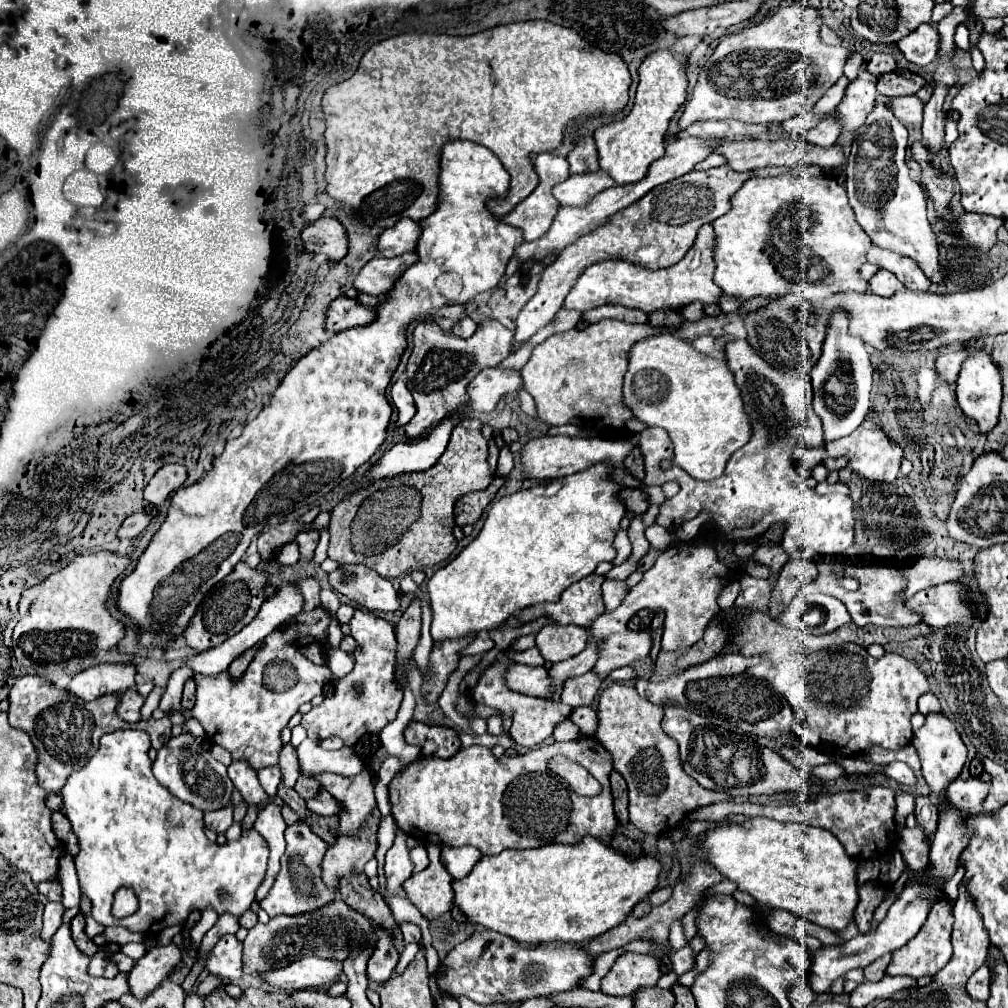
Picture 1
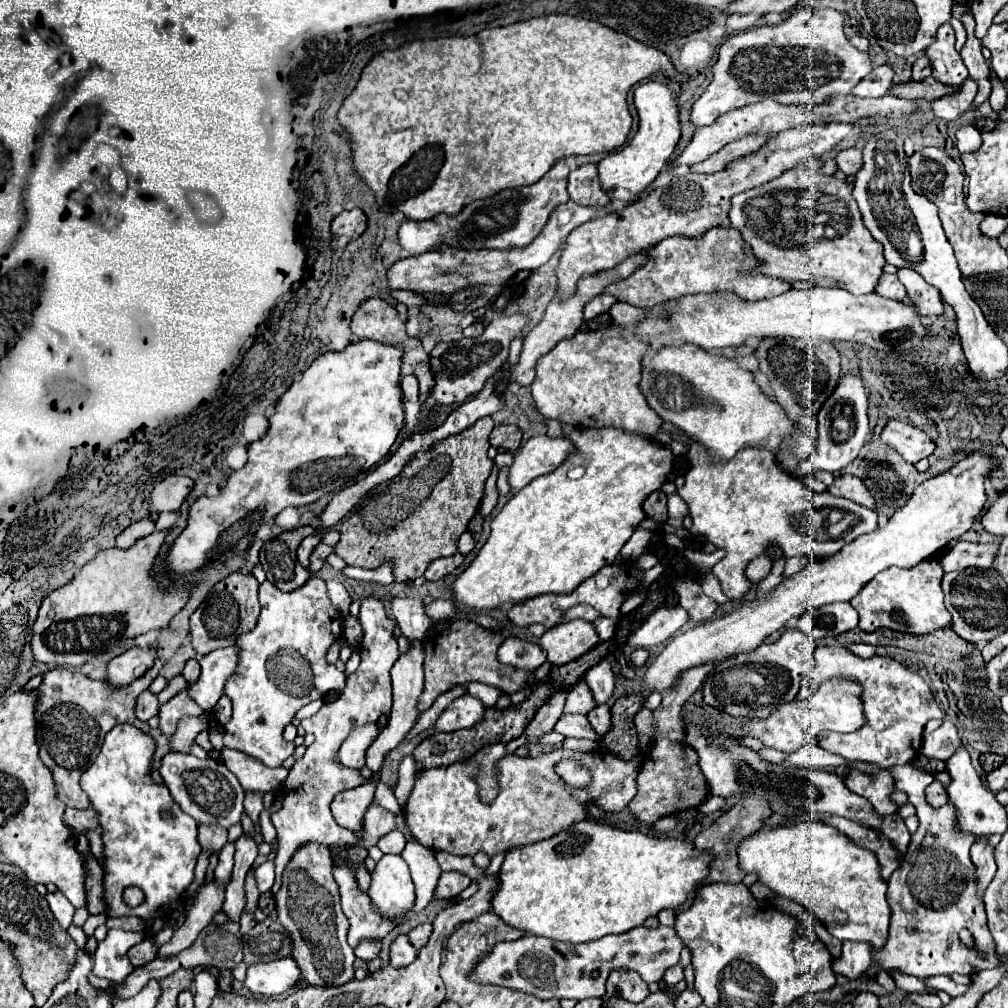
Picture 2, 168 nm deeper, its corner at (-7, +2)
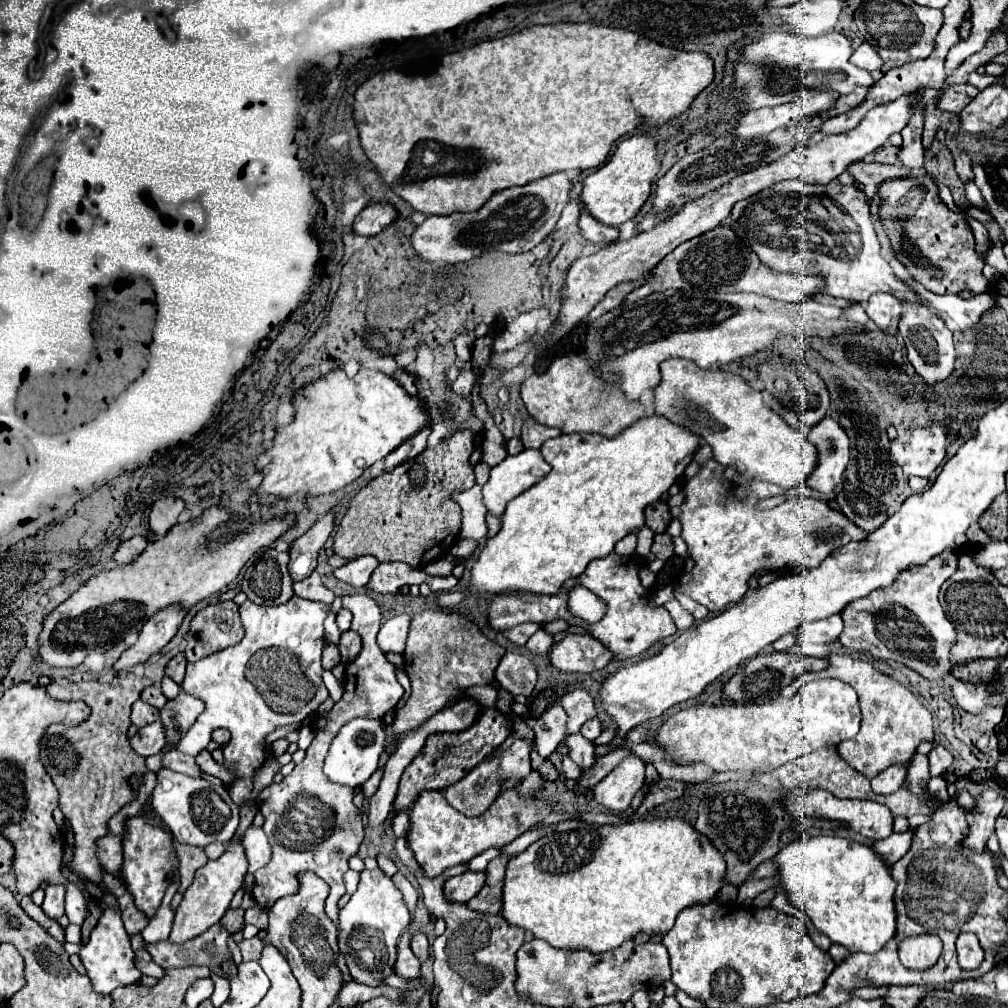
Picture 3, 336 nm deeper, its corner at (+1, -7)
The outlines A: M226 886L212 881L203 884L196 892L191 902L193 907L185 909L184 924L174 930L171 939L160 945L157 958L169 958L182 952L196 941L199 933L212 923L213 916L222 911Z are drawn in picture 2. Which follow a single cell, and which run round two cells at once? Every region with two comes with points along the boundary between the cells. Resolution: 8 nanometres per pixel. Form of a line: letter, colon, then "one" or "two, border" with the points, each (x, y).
A: one

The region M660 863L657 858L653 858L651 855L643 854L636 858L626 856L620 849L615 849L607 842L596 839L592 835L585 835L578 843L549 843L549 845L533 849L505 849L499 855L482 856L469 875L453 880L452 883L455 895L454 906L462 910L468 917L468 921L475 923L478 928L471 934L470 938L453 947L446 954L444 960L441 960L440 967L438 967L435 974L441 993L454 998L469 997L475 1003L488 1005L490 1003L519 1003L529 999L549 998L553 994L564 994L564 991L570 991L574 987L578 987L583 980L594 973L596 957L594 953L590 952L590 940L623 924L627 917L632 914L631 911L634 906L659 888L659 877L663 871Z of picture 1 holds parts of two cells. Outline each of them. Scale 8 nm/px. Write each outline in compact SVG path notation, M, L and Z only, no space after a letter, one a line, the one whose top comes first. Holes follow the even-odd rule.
M585 835L578 843L549 843L543 847L537 847L526 850L510 850L505 849L499 855L482 856L480 861L477 861L472 871L464 878L453 880L452 887L454 891L454 906L458 907L468 917L468 921L476 924L480 929L488 929L497 931L501 935L506 935L508 938L515 939L517 943L525 945L535 945L553 940L559 940L562 944L587 944L591 939L595 939L599 935L613 930L623 924L632 913L632 909L637 903L640 903L646 897L649 897L654 890L659 888L659 877L663 871L661 862L651 855L640 855L636 858L626 856L620 849L615 849L610 844L601 839L596 839L592 835Z
M476 928L470 938L446 954L435 975L441 993L450 997L469 997L481 1005L519 1003L564 994L578 987L594 973L595 958L587 944L562 944L553 940L525 945L497 931Z

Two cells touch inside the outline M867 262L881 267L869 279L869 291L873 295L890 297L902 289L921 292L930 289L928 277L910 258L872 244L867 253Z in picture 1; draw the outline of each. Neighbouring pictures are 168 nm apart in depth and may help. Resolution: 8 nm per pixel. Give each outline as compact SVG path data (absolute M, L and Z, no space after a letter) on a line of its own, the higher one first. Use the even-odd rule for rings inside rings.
M872 244L867 253L867 262L877 265L885 271L894 274L899 283L904 285L905 289L910 291L925 292L930 289L928 277L924 275L915 262L903 255L897 255L892 251L881 249Z
M882 268L869 279L869 291L879 297L890 297L902 289L905 289L905 287L902 283L899 283L898 278Z

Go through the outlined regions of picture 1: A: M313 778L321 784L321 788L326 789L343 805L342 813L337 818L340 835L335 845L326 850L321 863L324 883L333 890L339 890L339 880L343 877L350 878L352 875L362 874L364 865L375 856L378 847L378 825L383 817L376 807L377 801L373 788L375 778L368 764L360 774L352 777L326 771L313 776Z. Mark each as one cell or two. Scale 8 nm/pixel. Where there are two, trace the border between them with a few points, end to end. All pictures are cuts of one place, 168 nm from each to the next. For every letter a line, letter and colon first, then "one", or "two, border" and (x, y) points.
A: two, border (376, 808), (357, 833), (340, 834)

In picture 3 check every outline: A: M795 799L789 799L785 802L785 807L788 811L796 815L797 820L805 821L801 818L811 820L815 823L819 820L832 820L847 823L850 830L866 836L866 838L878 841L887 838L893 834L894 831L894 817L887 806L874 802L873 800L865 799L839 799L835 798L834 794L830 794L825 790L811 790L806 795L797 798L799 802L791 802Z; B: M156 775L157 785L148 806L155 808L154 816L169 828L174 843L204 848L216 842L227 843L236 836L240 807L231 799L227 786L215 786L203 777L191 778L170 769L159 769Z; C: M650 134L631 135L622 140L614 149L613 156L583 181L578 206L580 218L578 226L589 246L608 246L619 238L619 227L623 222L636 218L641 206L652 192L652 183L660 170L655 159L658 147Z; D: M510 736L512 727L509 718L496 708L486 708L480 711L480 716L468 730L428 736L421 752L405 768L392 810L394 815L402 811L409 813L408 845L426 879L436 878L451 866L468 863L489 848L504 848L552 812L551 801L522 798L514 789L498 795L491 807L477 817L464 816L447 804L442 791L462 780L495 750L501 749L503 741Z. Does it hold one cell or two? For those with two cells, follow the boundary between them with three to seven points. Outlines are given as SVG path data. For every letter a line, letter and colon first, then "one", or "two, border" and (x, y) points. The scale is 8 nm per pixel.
A: one
B: one
C: two, border (580, 198), (584, 209), (593, 217), (604, 225), (617, 227)
D: two, border (441, 791), (425, 790), (415, 800), (409, 811)

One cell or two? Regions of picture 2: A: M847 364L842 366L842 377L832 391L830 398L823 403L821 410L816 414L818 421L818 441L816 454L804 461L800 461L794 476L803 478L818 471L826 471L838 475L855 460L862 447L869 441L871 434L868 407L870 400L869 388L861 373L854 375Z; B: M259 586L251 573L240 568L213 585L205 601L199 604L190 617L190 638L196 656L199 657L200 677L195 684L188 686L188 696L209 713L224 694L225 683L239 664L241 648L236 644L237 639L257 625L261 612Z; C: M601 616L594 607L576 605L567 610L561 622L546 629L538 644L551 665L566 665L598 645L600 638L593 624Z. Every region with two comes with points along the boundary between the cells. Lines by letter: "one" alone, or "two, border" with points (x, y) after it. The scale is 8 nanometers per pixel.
A: one
B: two, border (235, 644), (215, 648), (199, 657)
C: two, border (561, 621), (579, 617), (593, 623)

